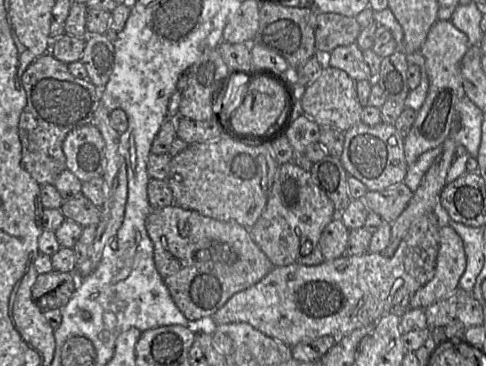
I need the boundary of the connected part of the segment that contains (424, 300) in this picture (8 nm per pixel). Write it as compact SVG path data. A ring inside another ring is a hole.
M442 225L439 229L439 253L435 274L432 280L412 295L410 309L425 309L428 306L449 297L459 288L459 280L466 269L466 254L462 238L450 225Z

